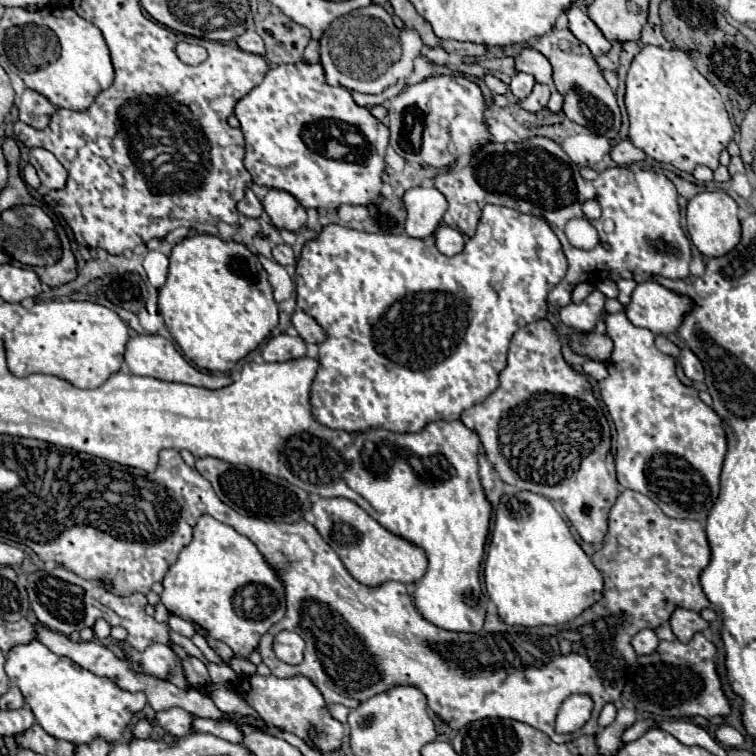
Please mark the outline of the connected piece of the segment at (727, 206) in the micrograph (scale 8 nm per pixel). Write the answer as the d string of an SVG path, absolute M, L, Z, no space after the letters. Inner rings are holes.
M702 192L688 200L686 210L686 230L692 244L704 256L724 256L740 242L740 220L738 204L726 192Z

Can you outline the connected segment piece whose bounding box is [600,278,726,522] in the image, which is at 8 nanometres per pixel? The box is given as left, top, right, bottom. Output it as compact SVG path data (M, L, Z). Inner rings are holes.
M618 280L618 300L624 306L618 314L606 316L606 330L610 340L614 342L614 350L610 356L608 372L610 376L600 382L602 400L608 406L608 412L616 424L616 476L624 488L642 492L650 500L654 500L660 510L670 518L690 518L704 522L708 512L712 510L718 498L718 480L720 466L726 454L726 434L722 428L722 420L718 414L708 408L700 398L698 390L680 384L676 376L676 358L660 352L654 346L654 334L646 328L634 326L626 316L626 306L630 302L630 294L636 288L632 280Z

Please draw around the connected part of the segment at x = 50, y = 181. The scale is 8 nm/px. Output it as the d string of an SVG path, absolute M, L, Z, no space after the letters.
M32 148L30 150L30 162L34 164L34 168L38 170L38 176L42 180L42 184L50 190L60 190L66 186L68 180L68 172L66 168L56 160L54 154L50 154L44 148Z

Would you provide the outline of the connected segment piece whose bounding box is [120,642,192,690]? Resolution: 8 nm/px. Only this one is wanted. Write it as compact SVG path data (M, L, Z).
M120 642L120 648L122 648L126 660L140 664L144 674L150 674L150 676L156 676L160 680L172 682L172 684L176 684L182 690L192 690L186 684L180 658L176 656L176 652L170 646L166 646L166 644L152 644L152 646L148 646L148 650L138 652L138 650L132 650L130 646L126 646L124 642Z

